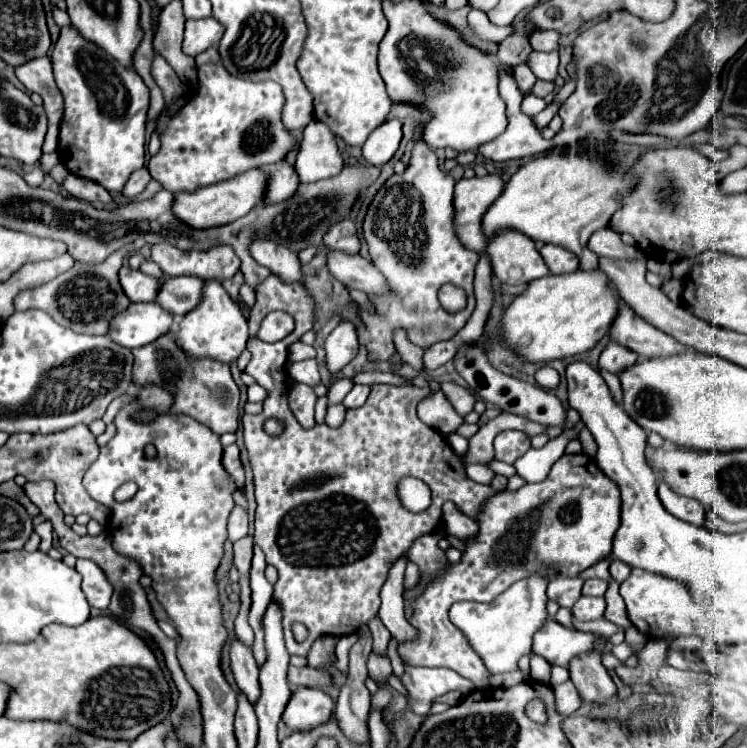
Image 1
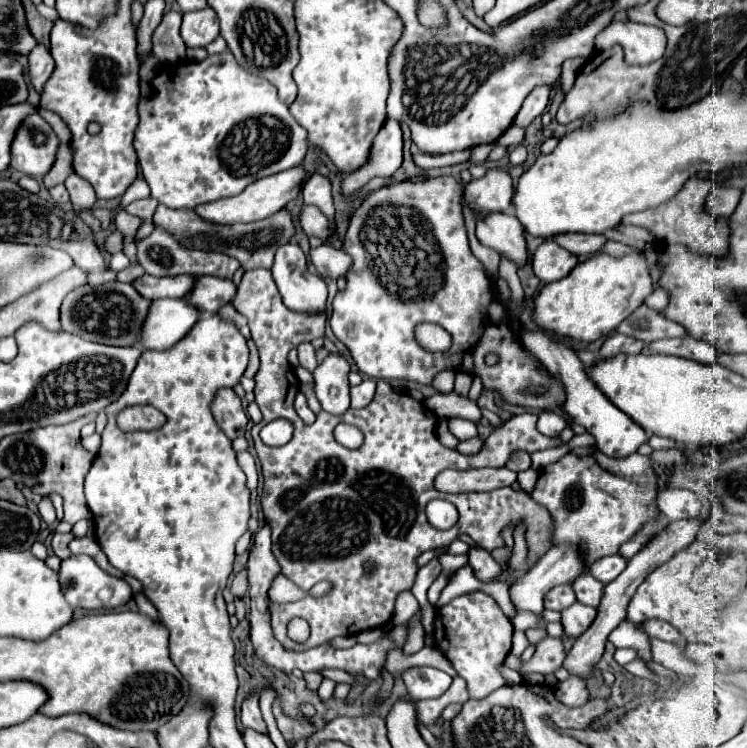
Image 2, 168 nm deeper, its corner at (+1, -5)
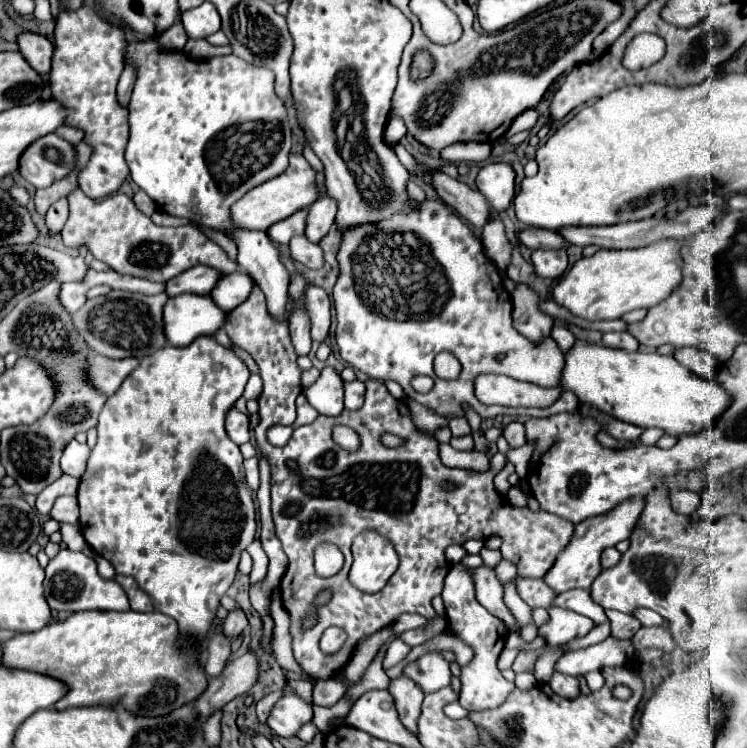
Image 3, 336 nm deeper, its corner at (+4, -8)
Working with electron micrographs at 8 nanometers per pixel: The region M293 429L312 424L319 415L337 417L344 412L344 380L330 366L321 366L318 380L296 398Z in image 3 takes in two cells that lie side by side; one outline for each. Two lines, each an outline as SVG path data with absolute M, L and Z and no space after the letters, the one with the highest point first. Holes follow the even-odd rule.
M321 366L318 380L302 394L320 415L337 417L344 412L344 380L330 366Z
M301 393L299 397L296 398L296 418L294 420L293 429L298 429L298 427L312 424L316 418L319 417L319 413L309 404L309 401Z

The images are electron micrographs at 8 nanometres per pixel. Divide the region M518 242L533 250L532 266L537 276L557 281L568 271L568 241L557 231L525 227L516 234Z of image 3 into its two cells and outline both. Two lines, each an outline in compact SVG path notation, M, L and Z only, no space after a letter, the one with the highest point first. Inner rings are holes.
M525 227L516 235L518 242L530 250L568 248L568 241L564 237L546 228Z
M566 248L538 249L532 252L532 266L537 276L556 282L569 269Z

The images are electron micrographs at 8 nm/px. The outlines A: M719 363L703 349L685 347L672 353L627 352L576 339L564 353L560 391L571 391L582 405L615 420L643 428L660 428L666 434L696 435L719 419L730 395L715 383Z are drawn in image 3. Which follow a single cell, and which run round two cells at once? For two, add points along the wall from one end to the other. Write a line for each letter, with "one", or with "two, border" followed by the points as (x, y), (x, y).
A: two, border (672, 353), (678, 361), (691, 371), (713, 381)

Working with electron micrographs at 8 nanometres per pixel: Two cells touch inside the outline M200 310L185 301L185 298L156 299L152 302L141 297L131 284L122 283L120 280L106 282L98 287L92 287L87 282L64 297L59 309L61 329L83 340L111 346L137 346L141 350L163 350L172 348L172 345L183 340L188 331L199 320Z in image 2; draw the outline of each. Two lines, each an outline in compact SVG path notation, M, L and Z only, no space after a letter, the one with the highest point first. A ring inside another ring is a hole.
M120 280L92 287L87 282L64 297L59 309L61 329L83 340L111 346L136 346L151 301L141 297L131 284Z
M185 298L153 300L142 324L136 346L141 350L163 350L172 348L172 345L187 336L188 331L192 329L192 326L199 320L201 315L200 310L196 310L195 306L190 306L190 304L185 301Z

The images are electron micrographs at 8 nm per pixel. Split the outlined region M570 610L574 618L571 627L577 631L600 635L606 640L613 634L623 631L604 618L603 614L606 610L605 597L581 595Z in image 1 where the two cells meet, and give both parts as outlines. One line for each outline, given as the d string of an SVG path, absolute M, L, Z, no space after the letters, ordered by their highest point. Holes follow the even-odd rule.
M581 595L579 600L570 608L576 620L586 622L602 618L606 610L605 597L591 597Z
M604 616L599 619L597 618L597 620L589 620L586 622L574 619L571 627L577 631L600 635L606 640L613 634L623 631L620 627L604 618Z

